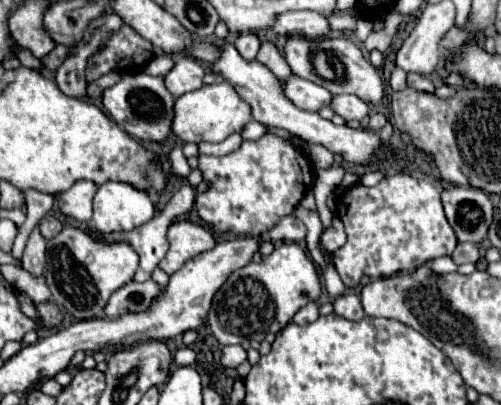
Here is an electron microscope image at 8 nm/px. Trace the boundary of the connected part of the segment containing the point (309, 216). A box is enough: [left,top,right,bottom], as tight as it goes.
[293,210,327,272]

